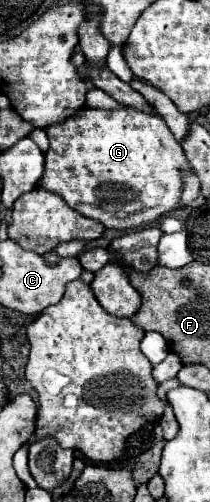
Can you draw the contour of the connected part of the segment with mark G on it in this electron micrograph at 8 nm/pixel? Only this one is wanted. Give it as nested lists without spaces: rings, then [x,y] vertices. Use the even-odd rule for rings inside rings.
[[[82,108],[60,124],[46,128],[50,148],[46,152],[46,170],[40,180],[40,188],[62,196],[70,208],[82,212],[82,216],[102,222],[106,228],[126,230],[136,226],[148,226],[168,212],[176,210],[178,194],[182,192],[182,172],[190,166],[182,146],[170,134],[166,122],[160,116],[138,112],[132,108],[94,110]]]

